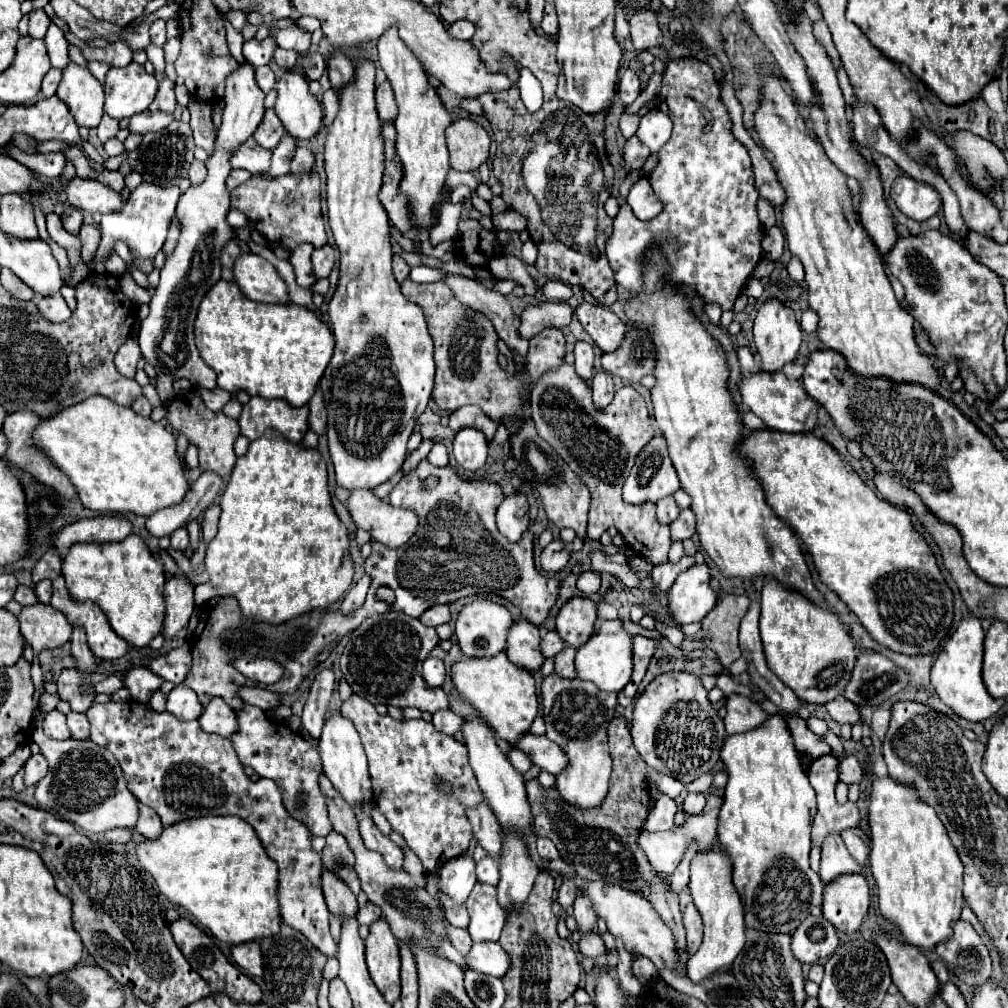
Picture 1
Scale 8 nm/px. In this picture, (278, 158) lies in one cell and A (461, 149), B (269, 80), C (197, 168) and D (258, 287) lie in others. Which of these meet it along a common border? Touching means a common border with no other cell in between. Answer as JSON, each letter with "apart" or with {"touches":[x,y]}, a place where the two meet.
{"A":"apart","B":"apart","C":"apart","D":"apart"}

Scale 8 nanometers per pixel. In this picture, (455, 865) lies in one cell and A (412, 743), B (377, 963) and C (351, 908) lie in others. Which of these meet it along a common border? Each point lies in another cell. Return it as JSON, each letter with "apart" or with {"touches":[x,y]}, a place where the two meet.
{"A":{"touches":[447,861]},"B":"apart","C":"apart"}

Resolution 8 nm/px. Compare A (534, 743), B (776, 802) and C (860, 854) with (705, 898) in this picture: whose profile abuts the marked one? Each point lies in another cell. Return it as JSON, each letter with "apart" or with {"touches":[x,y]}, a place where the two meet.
{"A":"apart","B":{"touches":[732,881]},"C":"apart"}

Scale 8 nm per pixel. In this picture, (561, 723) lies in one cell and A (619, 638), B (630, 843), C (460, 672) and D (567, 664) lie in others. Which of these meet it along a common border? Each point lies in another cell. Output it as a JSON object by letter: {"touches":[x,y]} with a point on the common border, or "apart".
{"A":{"touches":[596,685]},"B":{"touches":[608,780]},"C":{"touches":[539,699]},"D":{"touches":[564,676]}}

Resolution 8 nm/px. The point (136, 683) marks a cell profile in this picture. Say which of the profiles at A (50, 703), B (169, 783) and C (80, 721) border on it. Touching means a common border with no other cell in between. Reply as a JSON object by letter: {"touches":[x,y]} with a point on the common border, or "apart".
{"A":"apart","B":{"touches":[140,702]},"C":"apart"}

